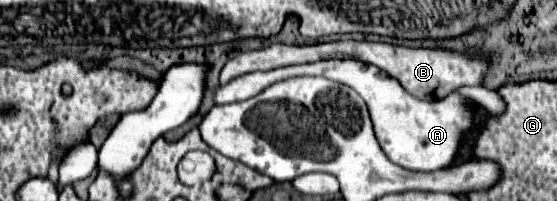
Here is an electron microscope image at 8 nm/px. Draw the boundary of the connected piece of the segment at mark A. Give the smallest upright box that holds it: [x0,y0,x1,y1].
[215,59,477,171]

